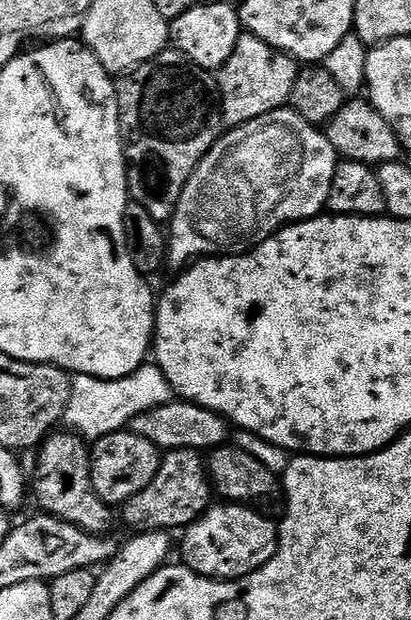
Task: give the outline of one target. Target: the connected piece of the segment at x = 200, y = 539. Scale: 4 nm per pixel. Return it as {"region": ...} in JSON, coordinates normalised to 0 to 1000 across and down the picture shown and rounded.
{"region":[[[518,815],[487,837],[474,837],[445,858],[448,871],[436,871],[433,895],[443,900],[445,913],[457,915],[472,924],[482,924],[504,934],[528,937],[582,937],[596,934],[608,924],[618,924],[637,911],[647,911],[672,895],[681,877],[681,858],[669,842],[659,844],[642,831],[630,831],[630,823],[603,815]]]}

